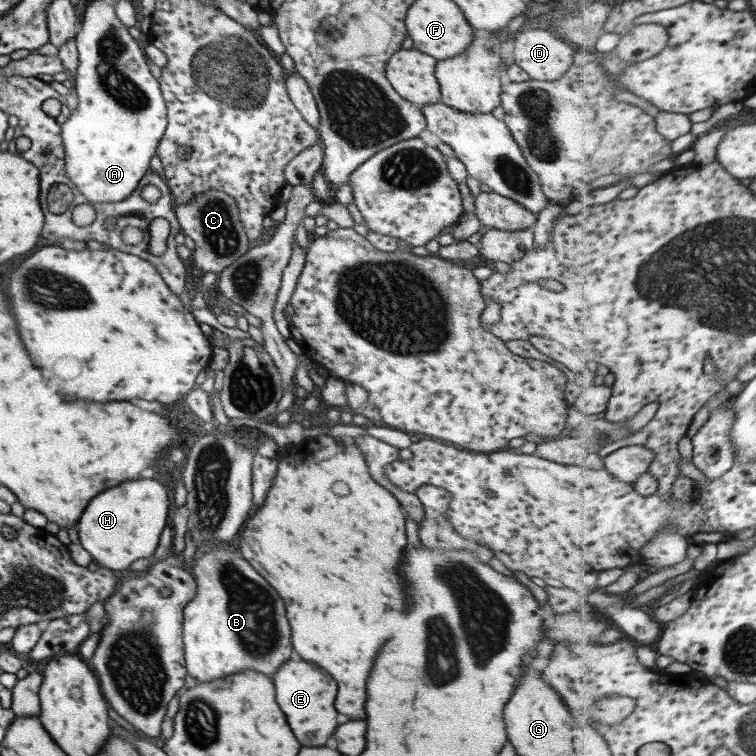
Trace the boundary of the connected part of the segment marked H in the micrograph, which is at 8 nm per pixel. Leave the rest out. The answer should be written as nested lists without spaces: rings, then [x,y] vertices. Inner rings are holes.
[[[151,478],[129,480],[121,482],[119,486],[105,488],[89,498],[83,514],[79,516],[79,544],[100,569],[109,569],[117,574],[128,571],[133,560],[145,558],[150,563],[159,544],[159,534],[167,524],[168,504],[165,487]]]

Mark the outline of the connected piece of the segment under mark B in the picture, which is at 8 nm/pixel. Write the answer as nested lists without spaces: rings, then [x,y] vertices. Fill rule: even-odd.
[[[215,543],[193,558],[191,576],[195,580],[195,598],[183,606],[181,638],[186,674],[196,682],[211,682],[243,670],[255,670],[271,678],[289,656],[294,656],[281,598],[237,552],[234,544]]]

